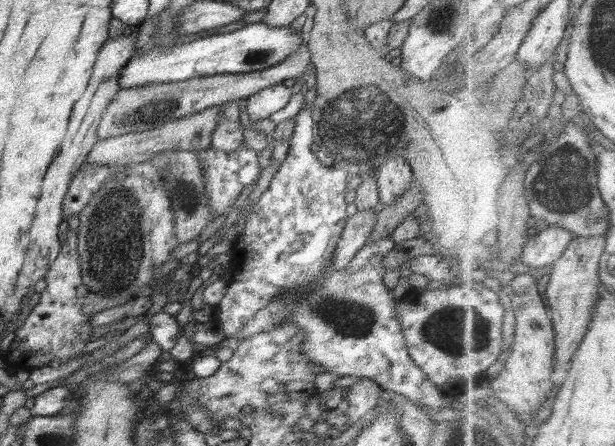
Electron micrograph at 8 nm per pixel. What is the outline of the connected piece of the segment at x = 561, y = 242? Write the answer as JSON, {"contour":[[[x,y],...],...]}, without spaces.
{"contour":[[[549,226],[541,232],[533,232],[524,248],[523,264],[535,268],[552,268],[565,254],[576,234],[568,228]]]}

